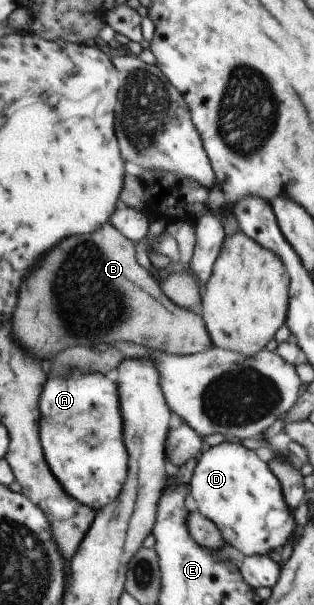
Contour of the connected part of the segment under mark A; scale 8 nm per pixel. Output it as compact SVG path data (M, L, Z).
M97 372L78 374L69 380L48 378L39 406L45 456L61 486L91 510L98 511L111 504L121 492L128 469L115 382Z

